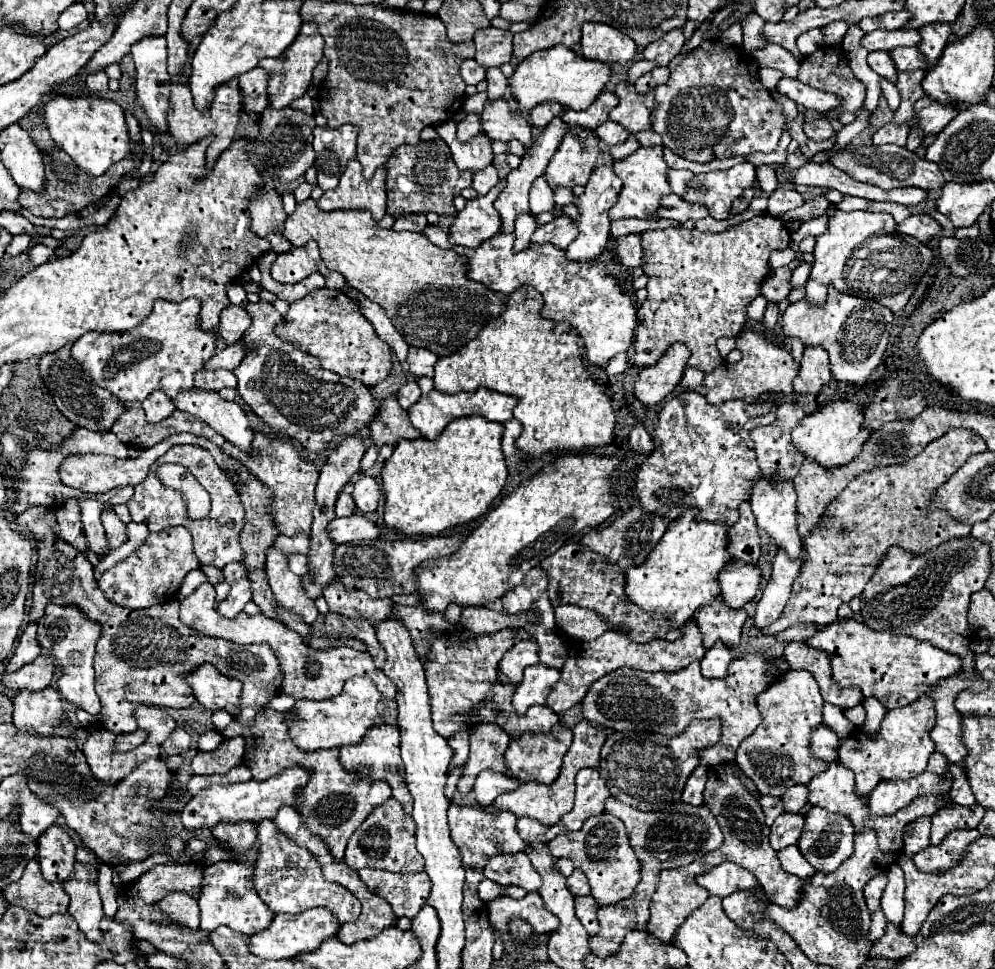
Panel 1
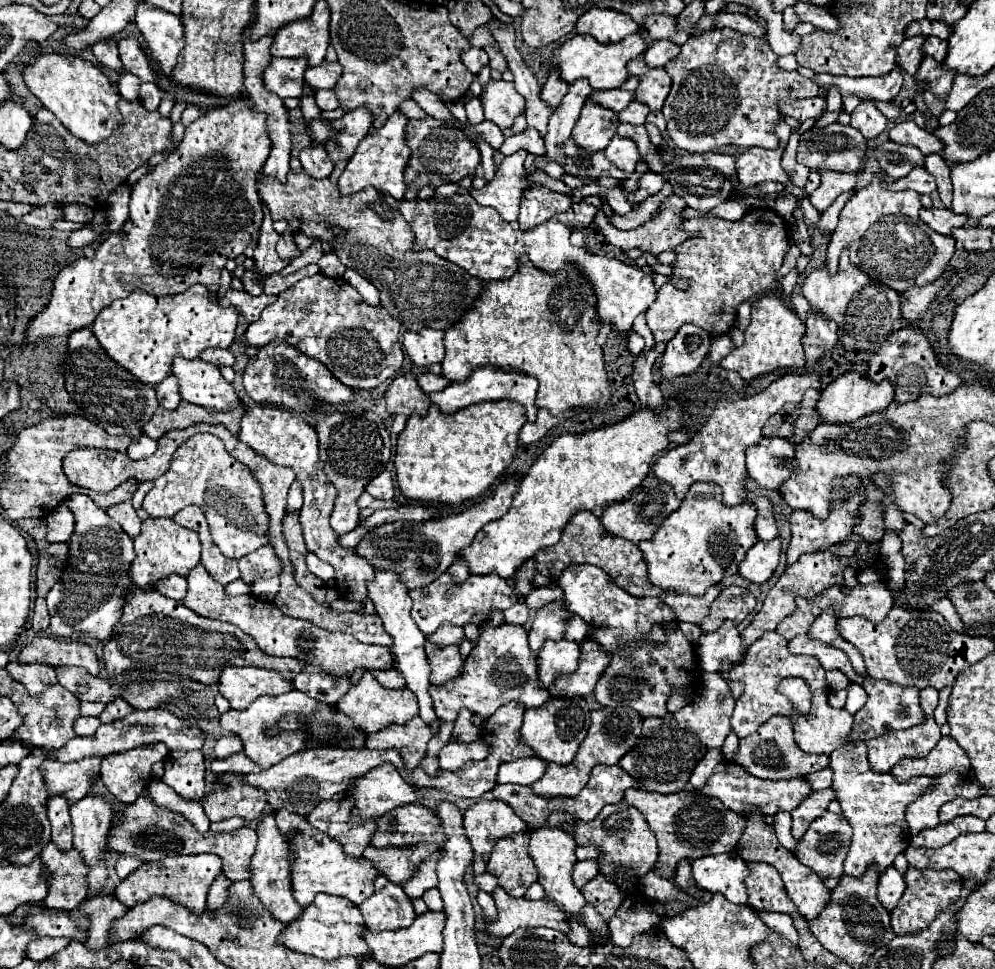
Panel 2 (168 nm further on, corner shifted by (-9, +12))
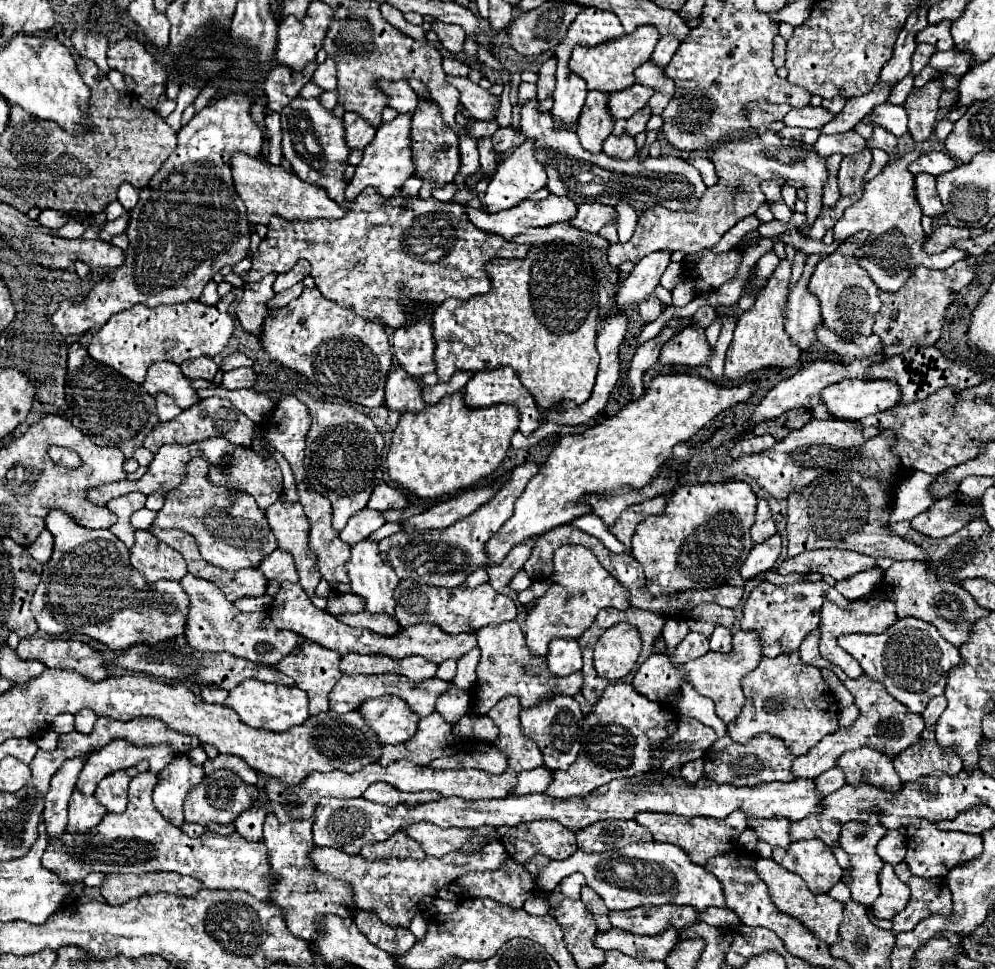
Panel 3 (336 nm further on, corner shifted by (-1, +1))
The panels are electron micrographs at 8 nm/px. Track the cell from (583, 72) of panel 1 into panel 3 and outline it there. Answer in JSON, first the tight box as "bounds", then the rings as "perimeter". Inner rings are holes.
{"bounds":[569,24,659,94],"perimeter":[[[645,24],[645,26],[639,26],[631,34],[625,34],[617,40],[597,44],[593,48],[577,46],[573,50],[569,68],[587,82],[589,90],[603,90],[603,92],[611,94],[611,92],[617,92],[617,90],[623,90],[623,88],[629,88],[629,86],[635,84],[633,72],[635,72],[635,68],[639,68],[641,64],[645,64],[651,58],[657,40],[659,40],[657,28]]]}

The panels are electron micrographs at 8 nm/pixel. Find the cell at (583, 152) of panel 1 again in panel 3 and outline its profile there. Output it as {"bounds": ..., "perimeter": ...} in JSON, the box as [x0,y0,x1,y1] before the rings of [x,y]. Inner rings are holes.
{"bounds":[577,92,613,152],"perimeter":[[[589,92],[581,116],[577,120],[577,136],[589,152],[601,152],[605,138],[613,132],[613,118],[607,108],[607,92]]]}

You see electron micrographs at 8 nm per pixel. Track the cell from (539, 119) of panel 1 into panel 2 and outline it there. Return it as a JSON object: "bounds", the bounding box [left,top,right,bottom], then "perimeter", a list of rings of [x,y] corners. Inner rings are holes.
{"bounds":[541,73,569,109],"perimeter":[[[551,73],[543,91],[541,91],[541,99],[547,103],[547,107],[555,109],[561,103],[561,99],[565,97],[567,89],[569,89],[569,85],[565,81],[561,81],[557,73]]]}

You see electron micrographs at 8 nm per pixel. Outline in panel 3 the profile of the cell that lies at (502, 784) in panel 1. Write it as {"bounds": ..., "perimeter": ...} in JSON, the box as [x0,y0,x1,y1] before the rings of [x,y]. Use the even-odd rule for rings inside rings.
{"bounds":[513,768,553,794],"perimeter":[[[535,768],[525,770],[517,776],[517,786],[513,794],[533,794],[533,792],[545,792],[549,784],[553,782],[553,772],[547,772],[547,768]]]}

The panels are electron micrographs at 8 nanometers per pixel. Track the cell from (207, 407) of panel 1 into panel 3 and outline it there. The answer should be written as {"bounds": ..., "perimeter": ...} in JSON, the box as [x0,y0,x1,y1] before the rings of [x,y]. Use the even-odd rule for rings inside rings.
{"bounds":[141,362,199,410],"perimeter":[[[155,362],[155,364],[151,364],[141,386],[151,396],[155,396],[159,392],[167,392],[169,396],[173,396],[173,400],[183,410],[191,408],[191,404],[199,402],[195,390],[191,388],[191,380],[187,380],[179,372],[179,366],[171,364],[171,362]]]}

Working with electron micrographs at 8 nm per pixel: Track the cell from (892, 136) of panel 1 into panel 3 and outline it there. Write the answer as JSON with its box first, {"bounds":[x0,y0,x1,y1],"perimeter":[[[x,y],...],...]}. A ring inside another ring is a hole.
{"bounds":[909,152,957,176],"perimeter":[[[929,152],[929,154],[923,154],[919,156],[919,160],[915,160],[909,170],[913,174],[921,174],[921,172],[927,172],[927,174],[933,174],[933,176],[939,176],[939,174],[945,174],[945,172],[951,172],[953,168],[957,168],[957,160],[953,160],[949,154],[945,152]]]}

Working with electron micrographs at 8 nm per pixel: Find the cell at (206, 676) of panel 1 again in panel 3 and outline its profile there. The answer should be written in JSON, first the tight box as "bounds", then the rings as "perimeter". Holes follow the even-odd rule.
{"bounds":[225,680,309,732],"perimeter":[[[245,680],[239,688],[229,692],[225,706],[233,708],[239,718],[251,728],[267,728],[271,732],[287,732],[293,726],[303,724],[309,718],[307,712],[307,694],[299,688],[289,688],[281,684],[265,684],[259,680]]]}

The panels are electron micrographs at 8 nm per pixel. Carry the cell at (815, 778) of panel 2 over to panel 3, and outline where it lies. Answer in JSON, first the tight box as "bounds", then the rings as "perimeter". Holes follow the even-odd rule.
{"bounds":[815,766,847,796],"perimeter":[[[837,766],[831,768],[831,770],[827,770],[827,772],[823,772],[823,774],[815,780],[819,792],[823,792],[825,796],[831,794],[831,792],[837,792],[839,788],[843,788],[845,782],[847,782],[847,780],[845,780],[845,774],[843,774],[843,770],[837,768]]]}

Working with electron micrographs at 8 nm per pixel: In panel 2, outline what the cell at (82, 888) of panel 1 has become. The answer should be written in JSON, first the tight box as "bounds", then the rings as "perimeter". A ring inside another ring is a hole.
{"bounds":[71,797,111,895],"perimeter":[[[83,797],[71,807],[71,821],[73,821],[73,847],[81,853],[83,863],[89,867],[87,873],[87,883],[89,883],[89,893],[97,895],[103,891],[107,883],[107,865],[105,865],[105,845],[109,837],[109,827],[111,827],[111,807],[105,803],[103,797]]]}

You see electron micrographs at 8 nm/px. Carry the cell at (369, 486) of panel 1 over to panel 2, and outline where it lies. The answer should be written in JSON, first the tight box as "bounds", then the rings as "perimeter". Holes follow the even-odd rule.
{"bounds":[365,471,395,499],"perimeter":[[[381,471],[375,479],[371,479],[365,487],[365,491],[369,495],[373,495],[375,499],[393,499],[395,495],[395,487],[393,487],[393,479],[389,471]]]}

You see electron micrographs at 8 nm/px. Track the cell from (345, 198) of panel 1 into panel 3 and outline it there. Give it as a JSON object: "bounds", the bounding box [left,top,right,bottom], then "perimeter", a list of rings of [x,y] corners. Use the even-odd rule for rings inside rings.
{"bounds":[345,114,415,200],"perimeter":[[[397,114],[393,122],[381,124],[377,128],[377,134],[373,142],[365,148],[363,160],[357,166],[355,176],[351,178],[345,196],[347,200],[353,200],[363,188],[371,186],[379,190],[381,196],[393,196],[403,182],[415,174],[415,164],[413,164],[413,152],[411,152],[411,114]]]}

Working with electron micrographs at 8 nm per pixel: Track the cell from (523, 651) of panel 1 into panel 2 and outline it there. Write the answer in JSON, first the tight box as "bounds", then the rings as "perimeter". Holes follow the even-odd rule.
{"bounds":[529,599,569,653],"perimeter":[[[563,599],[553,601],[549,605],[545,605],[537,615],[535,621],[529,629],[529,647],[531,653],[539,653],[539,649],[543,647],[545,641],[559,641],[563,639],[565,627],[563,627],[563,619],[569,617],[569,611],[563,605]]]}

